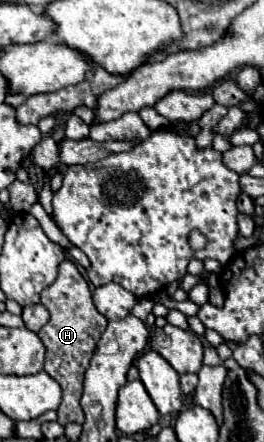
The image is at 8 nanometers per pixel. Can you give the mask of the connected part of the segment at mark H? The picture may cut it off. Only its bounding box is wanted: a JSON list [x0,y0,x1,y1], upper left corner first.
[39,260,107,426]

